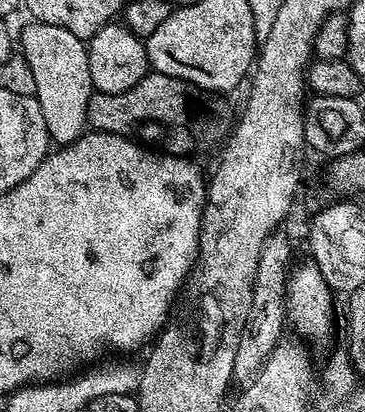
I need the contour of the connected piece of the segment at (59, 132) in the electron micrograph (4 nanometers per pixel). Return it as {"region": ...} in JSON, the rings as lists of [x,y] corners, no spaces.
{"region":[[[35,21],[29,22],[18,41],[22,43],[21,54],[33,70],[35,98],[39,101],[42,109],[43,120],[46,121],[46,127],[49,138],[57,146],[68,146],[76,139],[80,138],[85,132],[87,126],[87,113],[89,97],[93,93],[93,85],[90,81],[89,57],[87,44],[70,33],[68,29],[62,29],[60,26],[46,25]]]}

